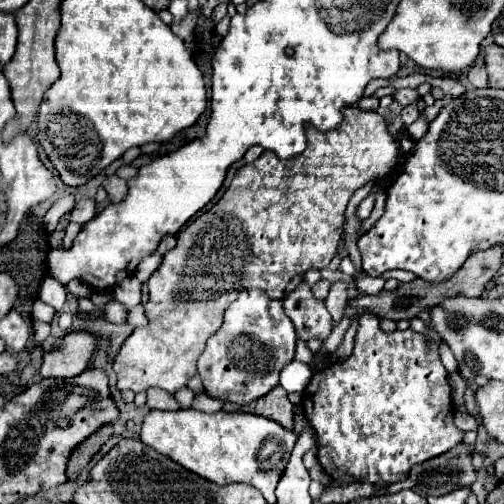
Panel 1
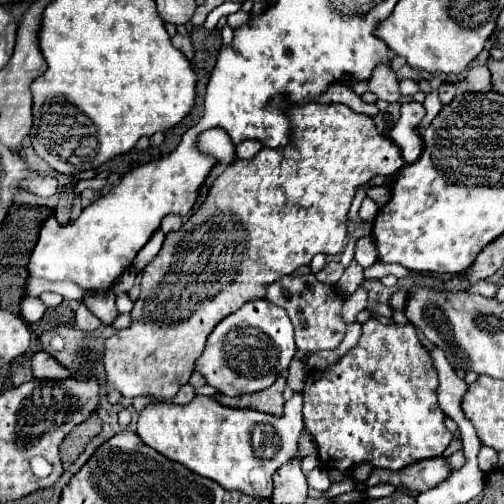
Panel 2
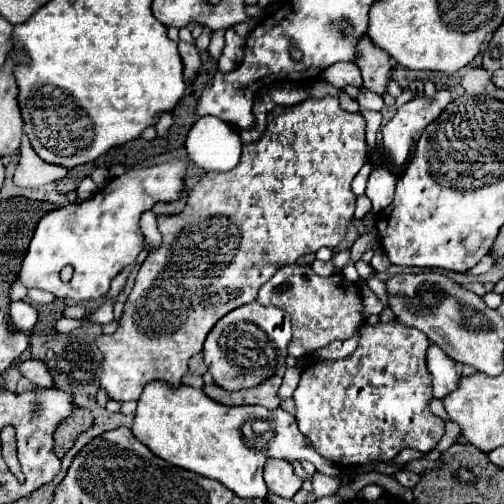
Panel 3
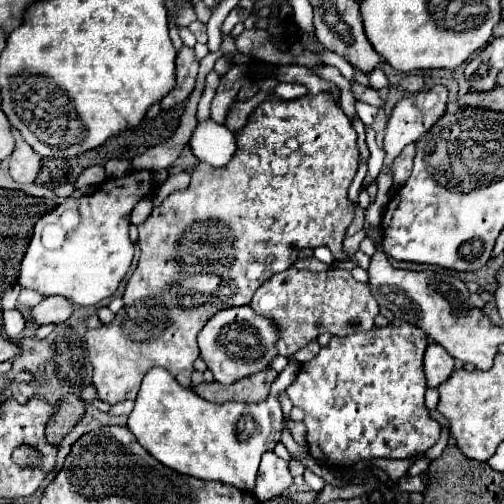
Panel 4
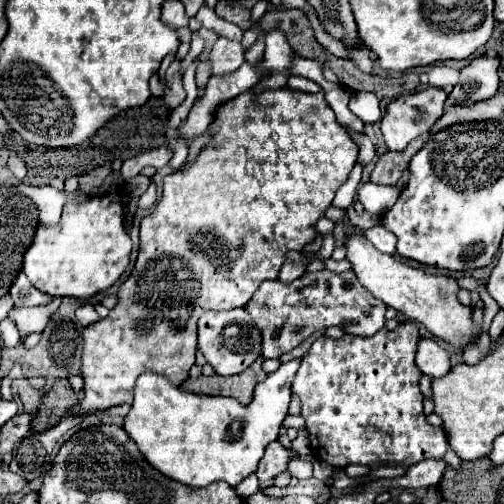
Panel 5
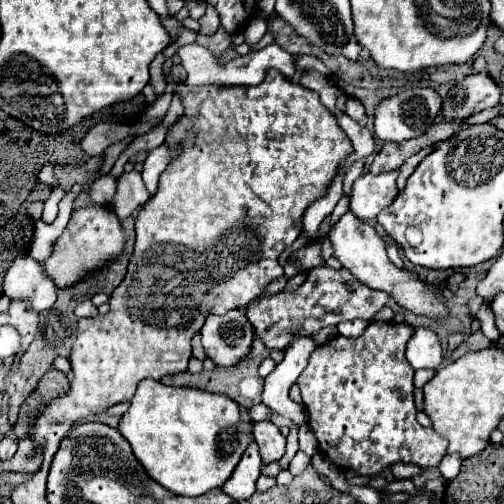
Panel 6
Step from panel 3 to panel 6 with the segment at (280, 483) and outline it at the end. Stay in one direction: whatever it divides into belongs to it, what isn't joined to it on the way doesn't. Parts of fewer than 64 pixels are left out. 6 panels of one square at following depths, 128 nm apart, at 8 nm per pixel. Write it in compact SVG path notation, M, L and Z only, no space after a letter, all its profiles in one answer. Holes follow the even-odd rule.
M270 420L252 422L252 434L256 444L260 446L260 456L264 462L276 462L282 458L286 448L286 438L282 436L276 424L272 424Z

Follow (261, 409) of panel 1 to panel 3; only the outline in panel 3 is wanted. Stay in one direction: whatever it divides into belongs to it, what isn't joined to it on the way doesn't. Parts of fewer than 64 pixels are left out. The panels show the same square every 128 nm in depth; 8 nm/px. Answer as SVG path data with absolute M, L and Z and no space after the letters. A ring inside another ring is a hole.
M272 376L264 382L260 382L256 388L244 388L238 392L228 392L224 388L218 388L216 384L204 386L204 394L210 396L214 402L220 402L224 406L240 406L240 404L258 404L268 410L274 410L280 406L280 400L276 396L278 388L282 384L282 376Z

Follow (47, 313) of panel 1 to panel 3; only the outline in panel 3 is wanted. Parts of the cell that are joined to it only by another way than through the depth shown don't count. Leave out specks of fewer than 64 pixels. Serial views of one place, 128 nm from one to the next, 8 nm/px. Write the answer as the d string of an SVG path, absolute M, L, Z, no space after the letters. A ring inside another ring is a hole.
M12 302L8 316L10 316L12 328L20 330L20 332L30 332L36 324L36 318L38 318L36 308L30 306L28 302Z

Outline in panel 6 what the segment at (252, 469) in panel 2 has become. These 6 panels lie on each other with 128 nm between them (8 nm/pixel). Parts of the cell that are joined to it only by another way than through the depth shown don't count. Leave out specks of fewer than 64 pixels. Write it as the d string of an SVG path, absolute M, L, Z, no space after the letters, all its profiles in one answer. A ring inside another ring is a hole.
M298 336L286 350L284 350L284 360L276 364L274 372L266 376L264 380L264 392L262 392L262 402L270 406L274 412L294 418L298 426L304 426L308 422L306 410L302 404L296 404L288 398L290 386L296 382L296 378L302 374L306 368L306 362L310 354L316 350L316 338L314 336ZM142 380L130 402L128 412L120 418L120 434L130 442L136 460L154 482L168 488L176 496L202 496L230 478L244 448L252 442L252 422L242 422L238 404L224 394L212 394L198 388L164 386L158 380Z

